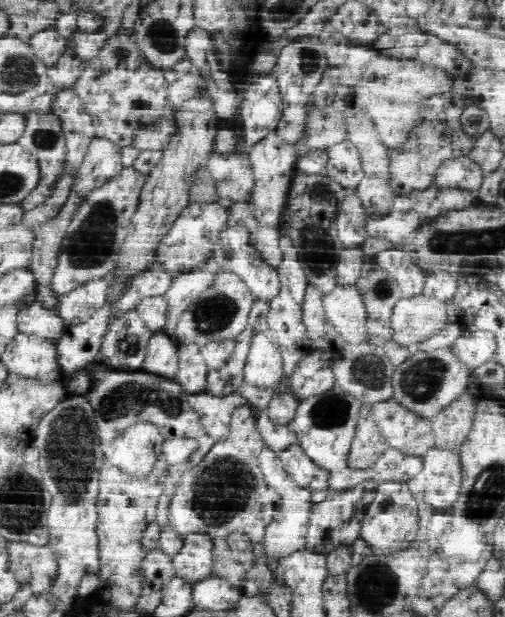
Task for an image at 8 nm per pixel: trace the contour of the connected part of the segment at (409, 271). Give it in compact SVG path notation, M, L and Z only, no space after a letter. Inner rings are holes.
M386 250L373 256L376 258L376 264L382 270L385 270L390 277L397 283L399 292L404 297L422 293L422 284L425 283L427 270L422 270L418 265L408 260L409 255L405 251Z

